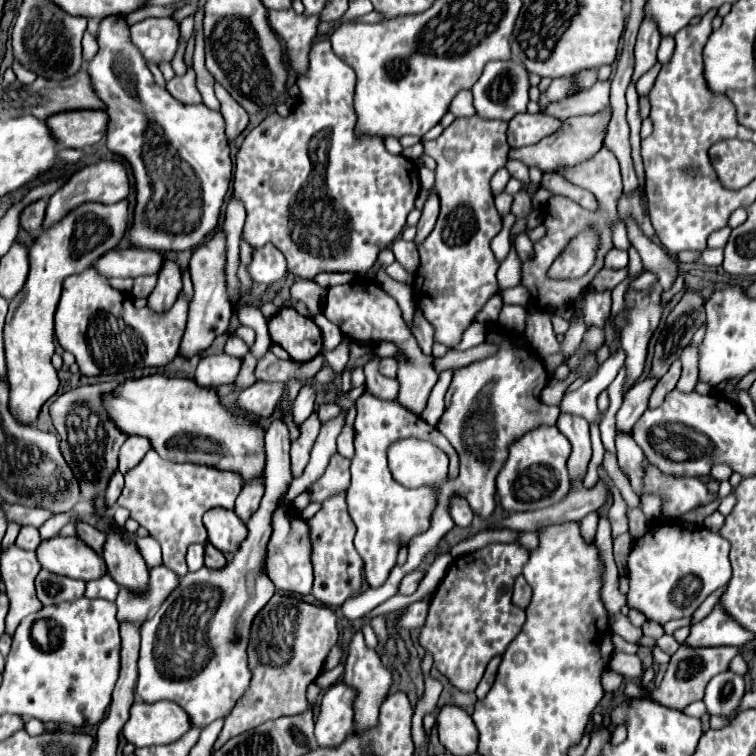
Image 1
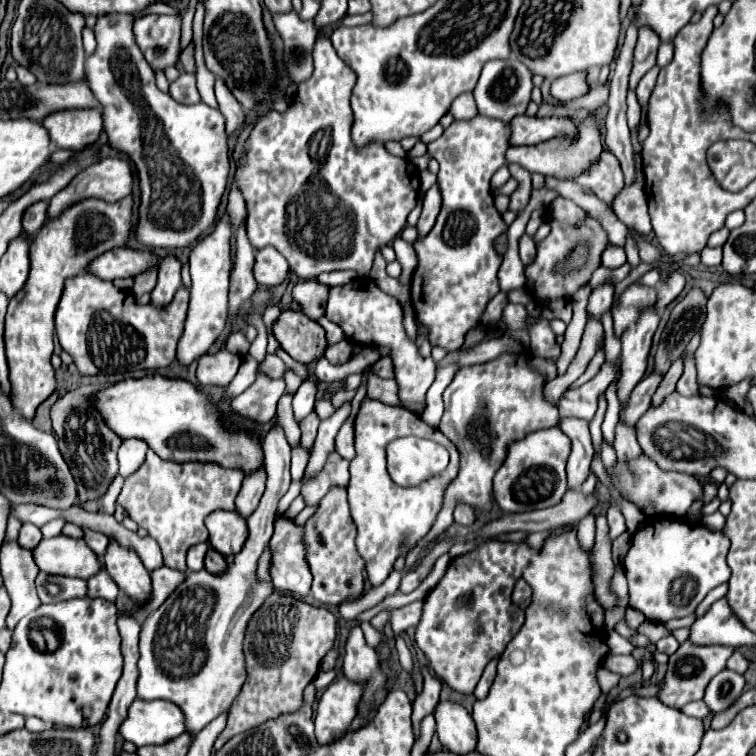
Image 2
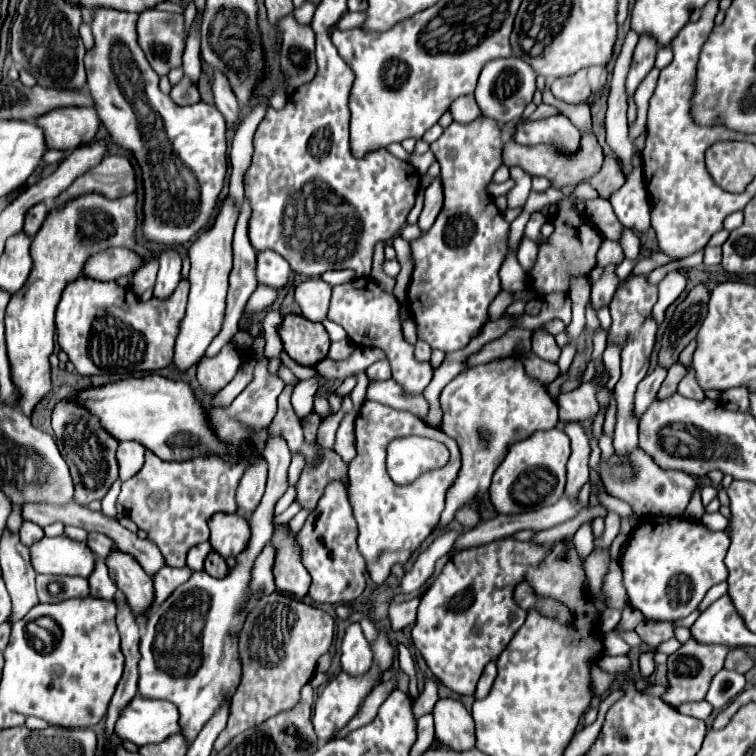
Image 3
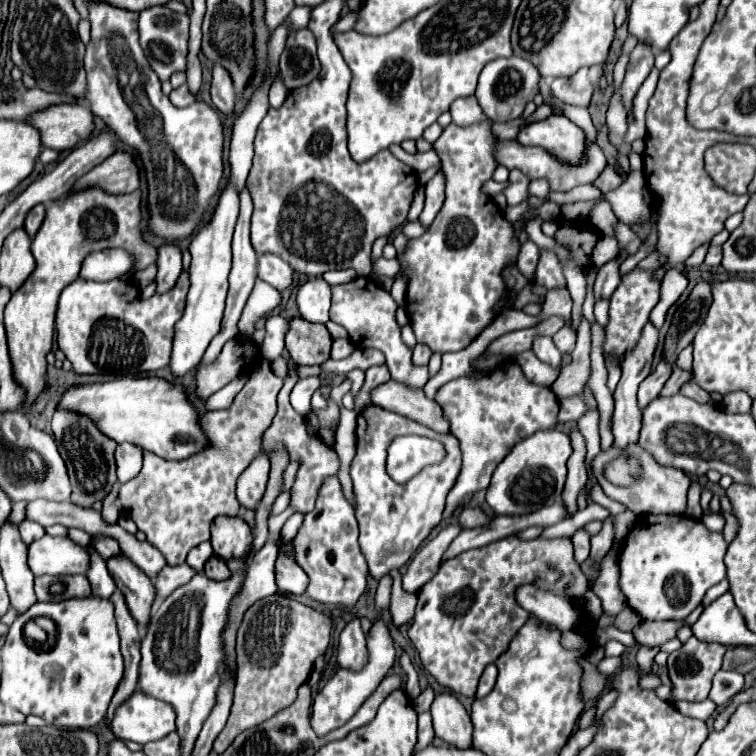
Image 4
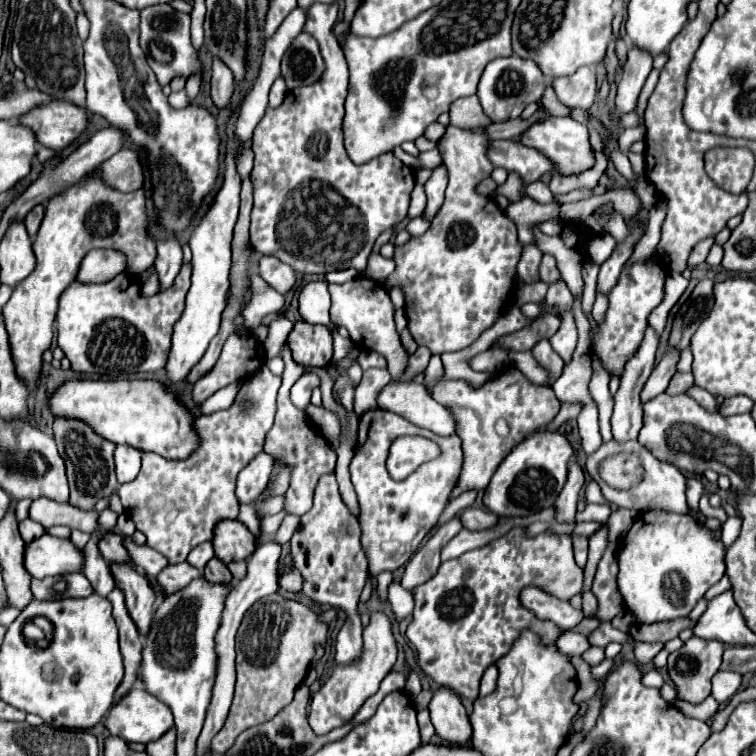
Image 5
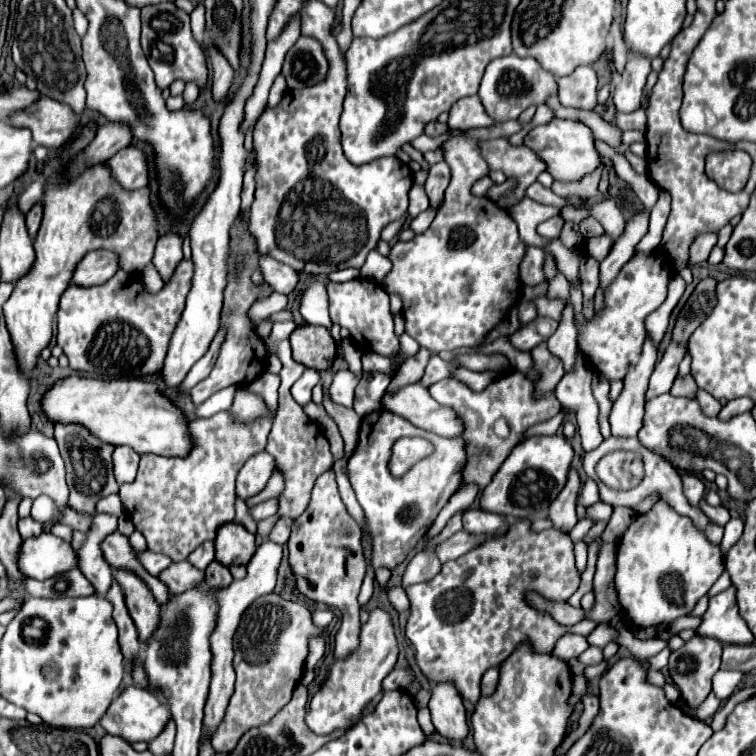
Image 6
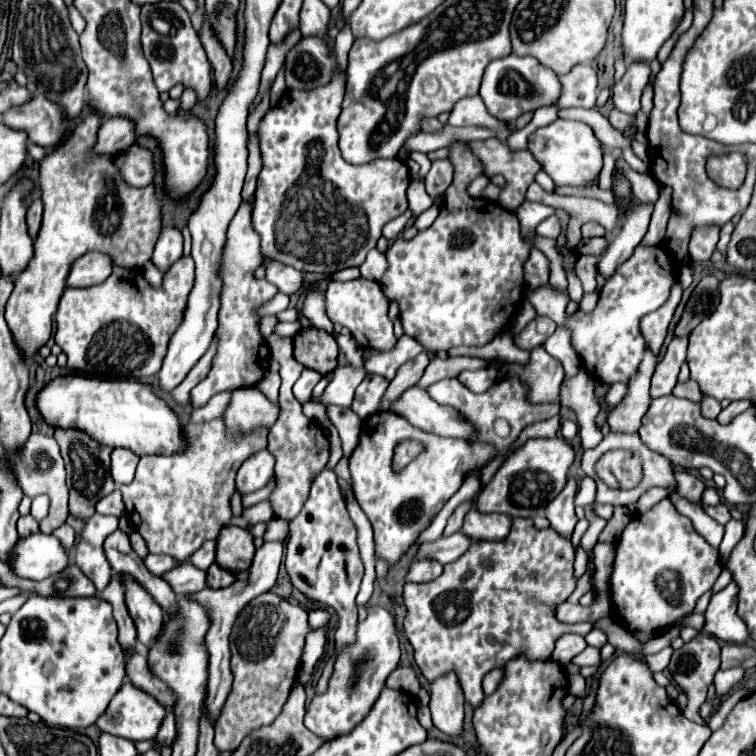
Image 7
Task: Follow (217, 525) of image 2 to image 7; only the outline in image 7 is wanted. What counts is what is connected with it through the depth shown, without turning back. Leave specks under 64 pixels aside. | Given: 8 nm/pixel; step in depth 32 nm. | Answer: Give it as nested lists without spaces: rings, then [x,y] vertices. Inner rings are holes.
[[[224,526],[218,536],[216,564],[228,572],[244,572],[254,558],[254,540],[248,530],[236,526]]]

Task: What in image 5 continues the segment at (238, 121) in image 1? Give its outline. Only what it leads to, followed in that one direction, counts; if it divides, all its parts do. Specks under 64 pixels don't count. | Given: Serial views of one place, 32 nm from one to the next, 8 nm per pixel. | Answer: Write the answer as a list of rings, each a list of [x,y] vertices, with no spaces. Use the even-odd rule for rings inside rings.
[[[212,60],[212,100],[216,106],[230,106],[234,92],[234,74],[232,70],[220,60]]]

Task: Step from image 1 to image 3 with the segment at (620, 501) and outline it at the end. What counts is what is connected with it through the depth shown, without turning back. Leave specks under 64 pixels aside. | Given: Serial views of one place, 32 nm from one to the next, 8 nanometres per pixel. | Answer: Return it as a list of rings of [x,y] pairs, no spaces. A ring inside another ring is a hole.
[[[608,512],[606,520],[604,520],[604,532],[606,532],[608,542],[612,542],[618,536],[618,530],[620,530],[620,516],[614,512]]]

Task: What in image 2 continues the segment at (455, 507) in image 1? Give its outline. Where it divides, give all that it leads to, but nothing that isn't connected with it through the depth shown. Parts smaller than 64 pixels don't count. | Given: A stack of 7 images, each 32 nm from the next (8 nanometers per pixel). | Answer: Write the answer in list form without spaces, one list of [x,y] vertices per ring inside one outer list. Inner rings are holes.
[[[458,504],[458,506],[456,506],[456,512],[454,512],[454,520],[456,520],[458,524],[462,524],[462,526],[470,526],[470,524],[476,522],[476,512],[474,512],[474,508],[468,506],[468,504]]]

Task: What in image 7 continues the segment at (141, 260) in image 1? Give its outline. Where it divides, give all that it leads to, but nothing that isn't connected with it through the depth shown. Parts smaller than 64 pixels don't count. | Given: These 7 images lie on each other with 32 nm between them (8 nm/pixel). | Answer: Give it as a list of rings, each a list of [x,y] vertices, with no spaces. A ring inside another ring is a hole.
[[[88,252],[72,262],[66,278],[66,288],[86,288],[100,284],[106,280],[110,272],[112,272],[110,256],[104,256],[100,252]]]

